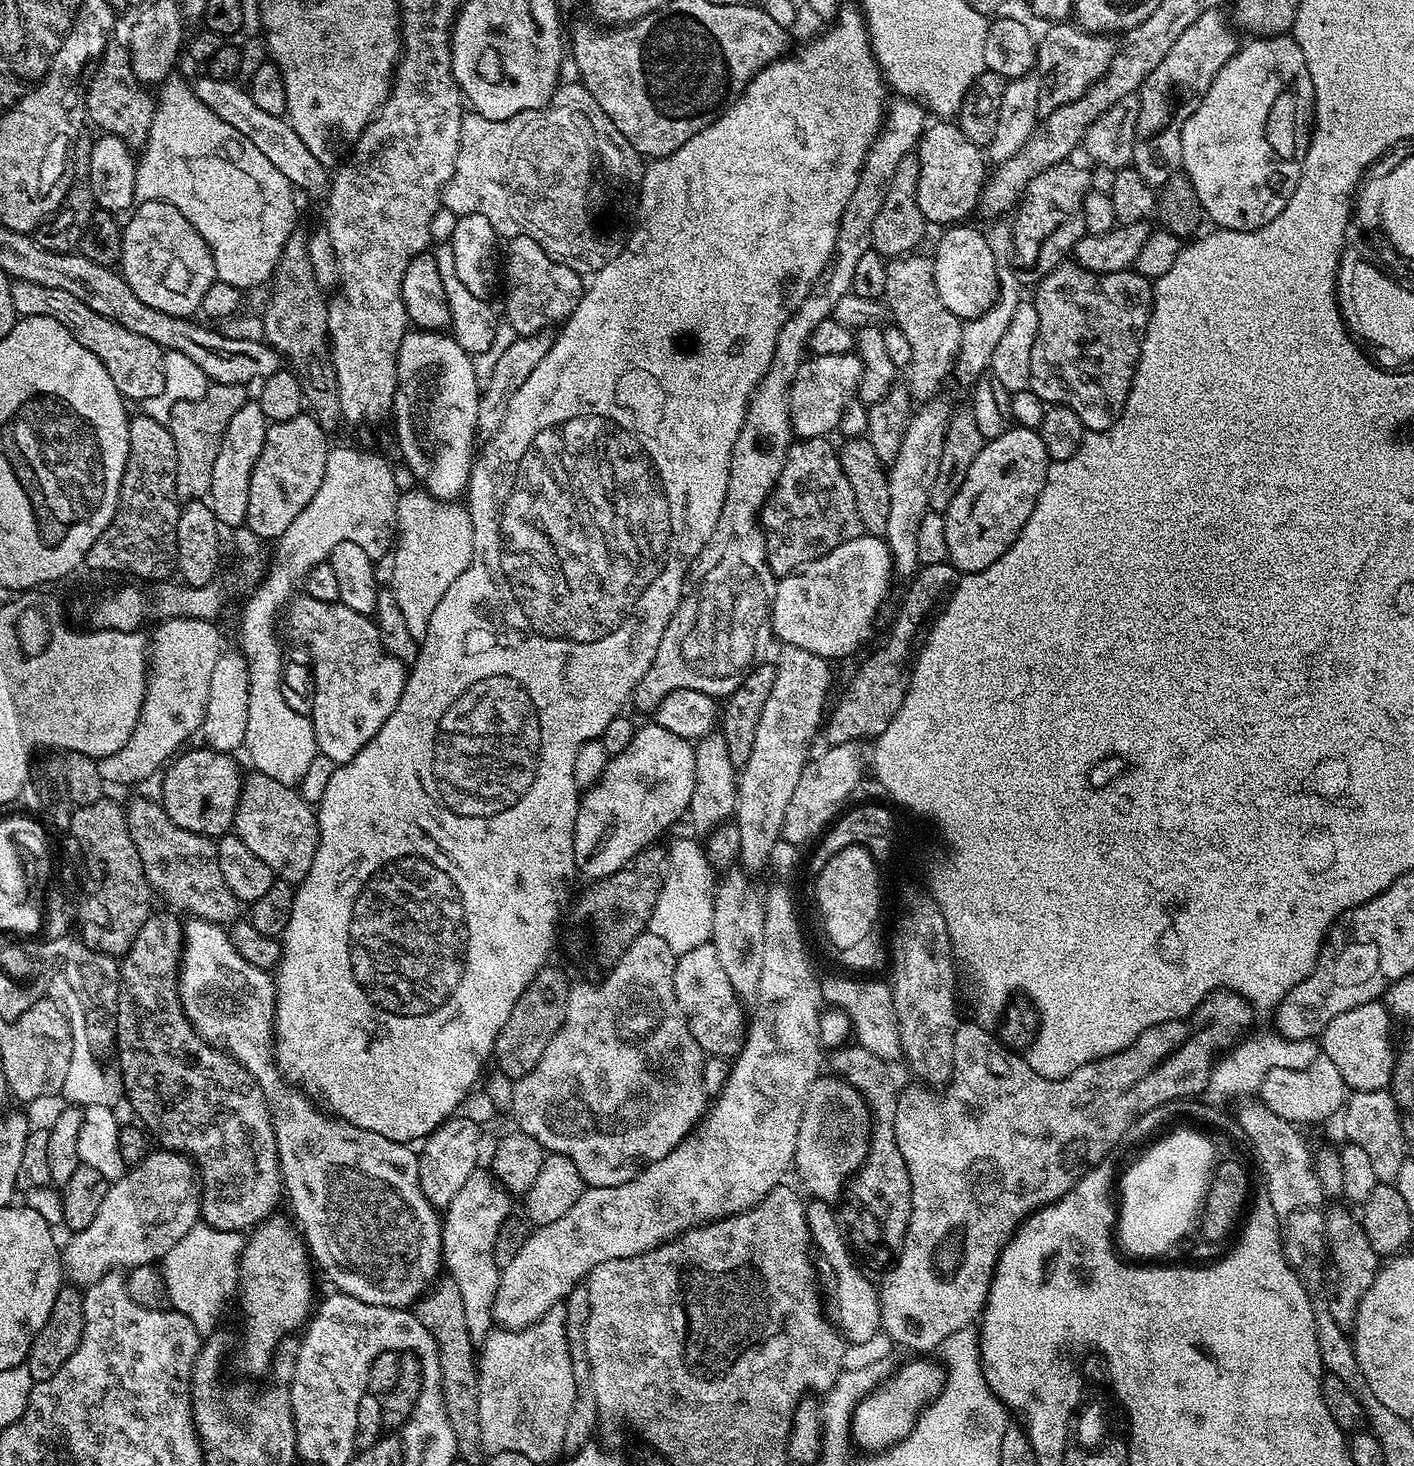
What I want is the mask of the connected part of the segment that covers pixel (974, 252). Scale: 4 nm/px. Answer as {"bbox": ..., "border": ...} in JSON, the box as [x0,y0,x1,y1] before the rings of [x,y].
{"bbox":[934,226,1000,321],"border":[[[952,226],[940,240],[934,255],[934,278],[938,298],[946,310],[959,316],[961,321],[972,320],[996,303],[996,293],[1000,291],[1000,279],[996,273],[998,257],[988,245],[988,237],[983,231],[968,226]]]}

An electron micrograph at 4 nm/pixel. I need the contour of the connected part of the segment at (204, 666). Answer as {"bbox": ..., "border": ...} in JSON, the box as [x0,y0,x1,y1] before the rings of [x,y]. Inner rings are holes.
{"bbox":[98,616,222,786],"border":[[[179,616],[160,622],[156,633],[151,633],[148,689],[138,726],[134,726],[134,734],[130,734],[130,742],[126,742],[122,750],[99,757],[98,774],[102,774],[105,785],[137,786],[150,775],[159,773],[188,744],[187,740],[201,731],[210,678],[222,653],[220,632],[216,626],[210,620]]]}

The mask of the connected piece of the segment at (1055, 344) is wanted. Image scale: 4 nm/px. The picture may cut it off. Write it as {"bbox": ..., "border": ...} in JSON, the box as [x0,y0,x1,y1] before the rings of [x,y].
{"bbox":[1030,262,1154,432],"border":[[[1065,262],[1063,264],[1059,264],[1053,272],[1042,277],[1034,288],[1034,291],[1036,291],[1034,303],[1036,305],[1036,309],[1038,310],[1038,334],[1034,338],[1034,350],[1030,350],[1030,388],[1032,389],[1032,392],[1034,394],[1038,394],[1038,398],[1042,398],[1045,402],[1045,405],[1061,404],[1062,406],[1066,406],[1070,410],[1074,410],[1074,414],[1078,414],[1078,418],[1081,422],[1083,422],[1085,429],[1087,429],[1088,432],[1107,432],[1110,426],[1114,426],[1114,422],[1124,412],[1124,404],[1128,400],[1128,395],[1130,394],[1130,390],[1132,389],[1132,379],[1134,378],[1134,374],[1136,373],[1136,364],[1140,361],[1140,343],[1144,340],[1144,331],[1146,330],[1148,319],[1150,318],[1150,314],[1152,313],[1153,287],[1154,284],[1151,279],[1148,279],[1142,273],[1135,270],[1125,270],[1123,272],[1116,273],[1092,272],[1090,269],[1084,268],[1083,265],[1077,262]]]}

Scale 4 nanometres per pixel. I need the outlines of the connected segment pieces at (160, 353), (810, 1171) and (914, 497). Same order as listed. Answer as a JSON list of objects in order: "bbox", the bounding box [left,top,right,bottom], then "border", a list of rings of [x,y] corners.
[{"bbox":[12,281,166,402],"border":[[[15,281],[12,286],[12,301],[17,317],[49,316],[62,322],[62,326],[66,326],[66,330],[70,330],[70,334],[74,334],[74,338],[82,342],[82,346],[90,350],[90,354],[100,359],[102,366],[106,366],[110,378],[114,378],[114,386],[125,401],[143,402],[154,398],[154,394],[162,394],[166,386],[166,352],[150,342],[150,338],[142,338],[142,334],[134,334],[126,330],[126,326],[90,310],[90,306],[86,306],[86,302],[78,302],[74,294],[66,294],[66,290],[38,286],[38,282]]]},{"bbox":[794,1075,874,1202],"border":[[[821,1075],[808,1091],[807,1100],[804,1102],[804,1113],[801,1116],[800,1129],[798,1130],[794,1161],[794,1172],[800,1175],[800,1180],[804,1183],[805,1189],[803,1188],[803,1191],[805,1193],[808,1191],[812,1195],[811,1199],[816,1202],[836,1202],[836,1199],[843,1192],[845,1195],[846,1185],[849,1183],[850,1177],[860,1171],[864,1161],[868,1158],[874,1123],[868,1102],[864,1099],[859,1087],[827,1075]]]},{"bbox":[883,399,954,578],"border":[[[940,399],[923,401],[913,411],[906,426],[906,434],[902,438],[902,450],[898,450],[898,458],[887,469],[890,486],[890,519],[886,522],[883,539],[888,541],[892,566],[897,577],[911,578],[915,576],[916,569],[921,567],[918,558],[918,526],[930,510],[928,507],[930,490],[934,486],[934,478],[940,476],[948,421],[954,415],[954,408]]]}]

